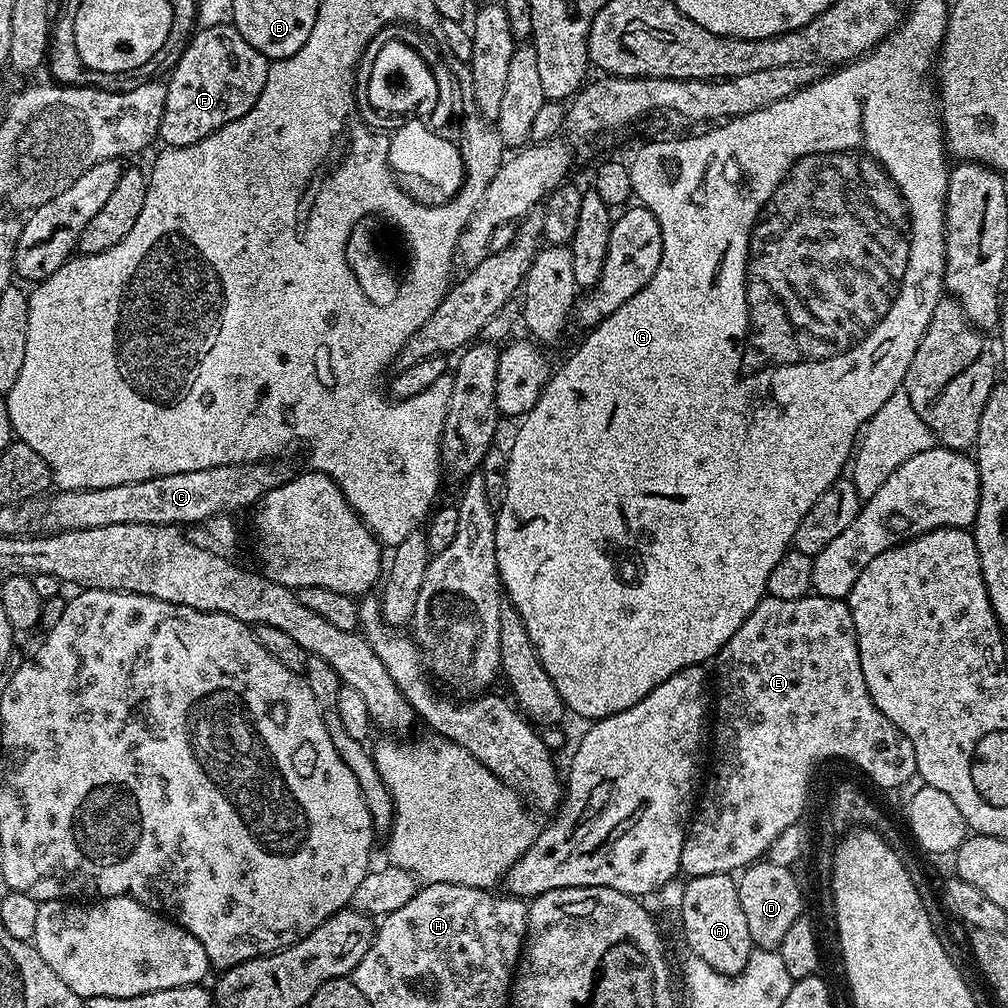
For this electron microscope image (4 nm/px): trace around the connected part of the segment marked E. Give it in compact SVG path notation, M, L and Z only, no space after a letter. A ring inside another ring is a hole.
M809 594L802 598L787 600L786 598L774 598L765 595L763 600L754 606L750 618L742 622L742 626L722 646L722 650L714 657L716 664L716 676L714 672L714 756L716 761L711 761L710 775L706 780L706 787L698 800L698 807L694 812L694 819L687 825L684 845L682 846L682 858L680 859L680 872L685 877L705 876L706 874L739 873L750 864L757 863L761 858L767 857L768 847L774 843L788 826L801 823L804 807L808 804L808 795L812 792L812 779L816 776L820 764L827 760L849 760L857 764L874 783L880 788L903 789L904 783L911 776L917 775L916 755L911 746L902 745L902 737L896 727L874 706L874 702L868 693L866 678L862 678L862 662L858 654L858 642L854 630L854 618L852 611L848 609L844 600L835 600L825 596Z

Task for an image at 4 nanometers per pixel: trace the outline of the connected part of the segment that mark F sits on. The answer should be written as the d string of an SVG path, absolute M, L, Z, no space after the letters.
M231 23L199 29L188 40L187 48L167 77L169 80L166 80L166 102L162 110L159 139L165 140L163 143L170 148L194 146L194 142L202 142L202 138L242 118L252 109L254 102L258 102L266 86L269 67L268 57L254 50Z

